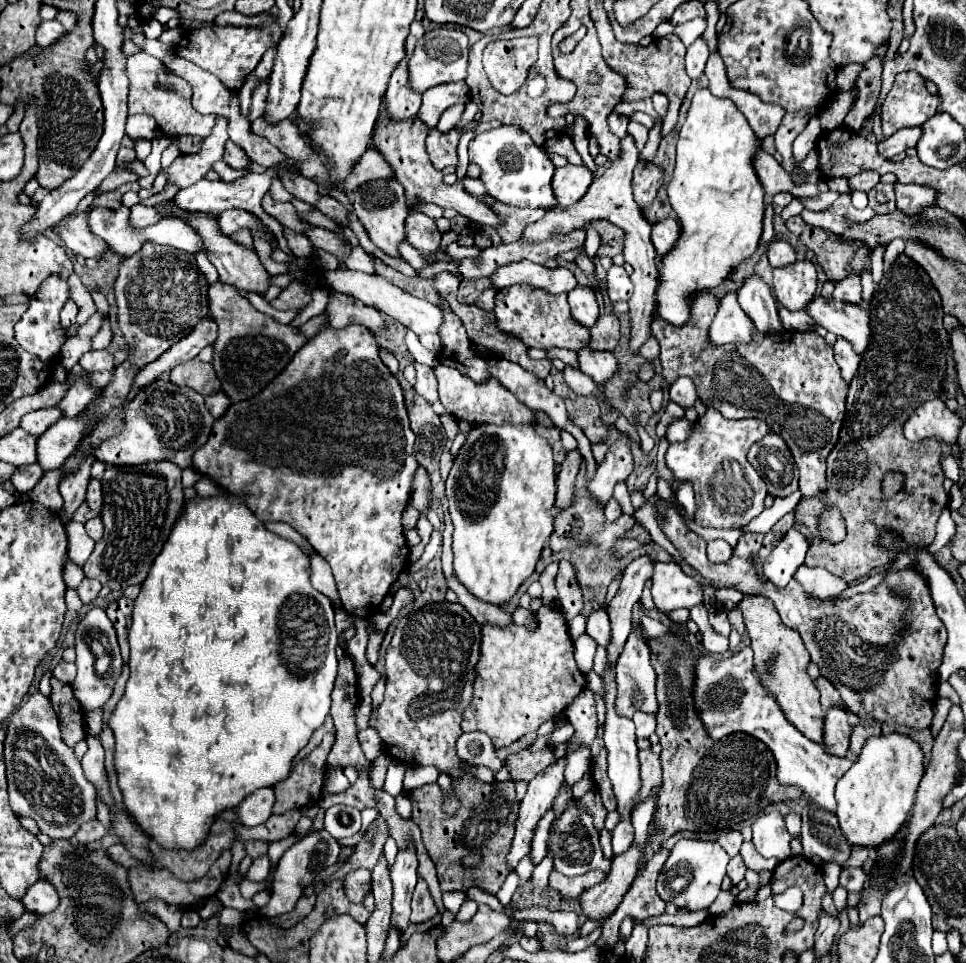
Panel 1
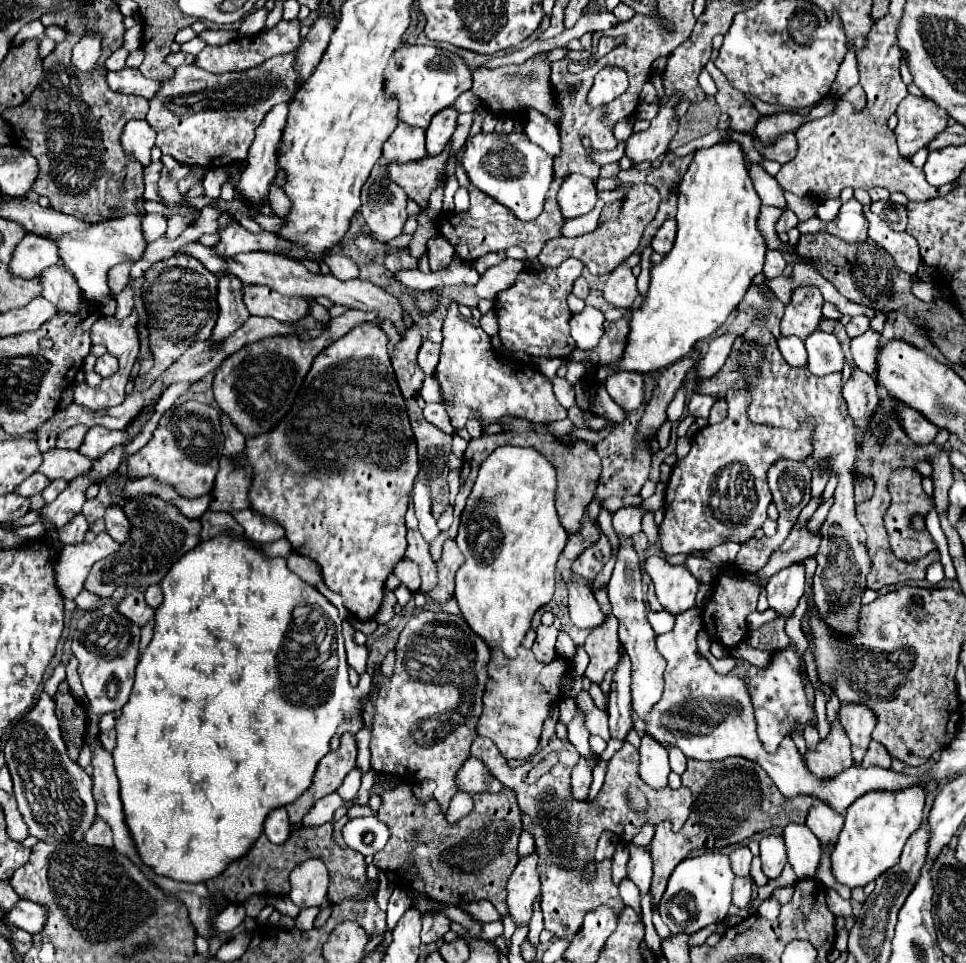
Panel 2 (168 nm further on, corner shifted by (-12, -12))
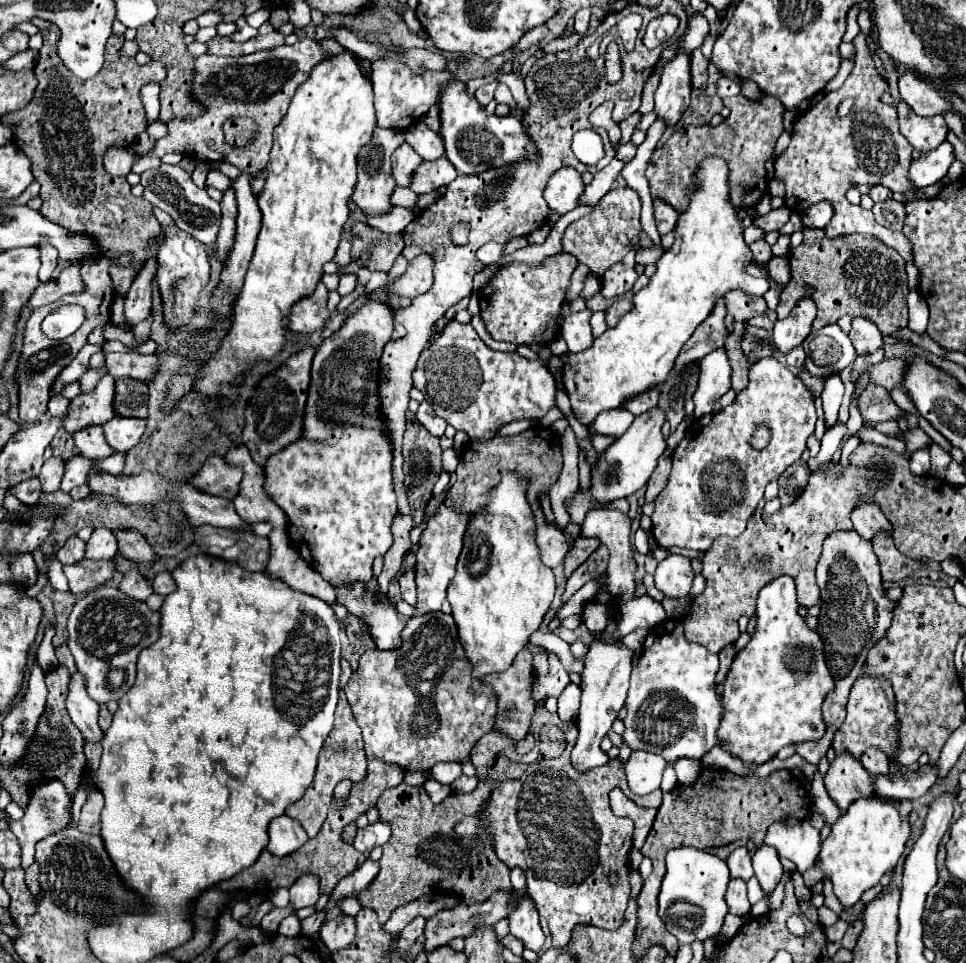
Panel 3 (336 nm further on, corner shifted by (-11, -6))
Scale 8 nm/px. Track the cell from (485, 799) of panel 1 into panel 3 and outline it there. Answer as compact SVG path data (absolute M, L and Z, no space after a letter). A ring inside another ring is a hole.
M498 758L498 760L494 760L490 764L486 780L482 780L476 786L474 792L464 794L464 796L462 794L450 794L442 804L432 804L432 800L428 798L428 794L426 794L426 790L422 786L408 786L408 784L402 782L400 786L394 786L394 788L384 790L384 794L378 798L376 806L380 810L380 818L392 822L392 840L382 846L384 854L380 858L380 872L378 872L378 876L368 886L368 890L364 890L358 896L360 902L362 902L362 906L372 908L378 914L380 924L384 924L390 918L390 912L392 910L396 910L398 906L404 906L406 902L412 902L414 898L420 898L424 894L450 892L450 894L456 894L464 904L482 904L494 892L500 892L500 890L502 892L510 892L512 890L512 884L510 884L510 868L496 856L496 850L494 850L492 840L486 838L484 834L478 834L476 838L460 838L460 836L454 834L454 826L464 816L480 814L484 810L484 806L488 806L494 784L506 782L506 780L516 780L522 774L524 774L524 764L514 764L514 762L506 760L506 758Z

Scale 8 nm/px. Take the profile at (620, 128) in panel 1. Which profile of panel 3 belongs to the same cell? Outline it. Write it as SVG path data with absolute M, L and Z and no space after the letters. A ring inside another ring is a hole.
M604 102L600 104L592 114L590 114L590 124L594 128L604 128L610 136L610 142L612 146L618 144L620 140L620 126L612 120L612 110L614 110L614 104L612 102Z

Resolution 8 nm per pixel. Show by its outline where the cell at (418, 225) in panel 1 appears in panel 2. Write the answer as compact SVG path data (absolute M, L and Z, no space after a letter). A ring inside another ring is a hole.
M457 304L449 306L443 322L441 358L433 372L441 384L441 396L445 396L445 410L453 428L463 428L469 418L481 420L481 426L499 422L503 416L523 418L529 422L549 424L567 418L567 410L557 402L551 380L541 374L533 364L505 360L491 346L489 334L479 326L459 320Z

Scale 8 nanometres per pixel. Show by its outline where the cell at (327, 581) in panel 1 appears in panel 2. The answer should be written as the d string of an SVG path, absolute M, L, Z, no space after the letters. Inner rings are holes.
M293 552L293 554L287 556L287 566L293 568L293 572L295 572L301 580L305 580L307 584L317 584L317 582L321 582L321 570L319 570L319 566L317 566L313 560L309 560L309 558L305 558L305 556L299 556L297 552Z

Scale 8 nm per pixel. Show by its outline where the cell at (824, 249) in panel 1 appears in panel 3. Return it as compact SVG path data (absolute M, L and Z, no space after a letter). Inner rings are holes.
M804 228L802 244L796 246L790 254L790 268L792 278L780 296L780 304L776 308L778 318L786 318L790 314L792 306L796 306L796 302L808 294L804 286L810 284L814 286L810 296L818 306L818 316L812 330L834 324L844 314L868 316L886 336L908 324L908 284L904 258L872 236L854 234L848 238L828 238L824 230Z

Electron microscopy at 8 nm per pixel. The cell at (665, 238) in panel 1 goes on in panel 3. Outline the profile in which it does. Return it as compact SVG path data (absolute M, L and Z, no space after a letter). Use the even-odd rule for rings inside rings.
M654 200L654 220L656 220L656 226L658 226L660 236L666 236L668 232L674 230L676 218L678 218L678 212L672 206Z

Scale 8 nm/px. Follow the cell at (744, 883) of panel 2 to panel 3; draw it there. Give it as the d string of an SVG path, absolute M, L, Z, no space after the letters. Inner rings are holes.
M732 878L726 890L726 904L728 912L736 916L744 916L750 912L750 902L746 896L746 882L742 878Z

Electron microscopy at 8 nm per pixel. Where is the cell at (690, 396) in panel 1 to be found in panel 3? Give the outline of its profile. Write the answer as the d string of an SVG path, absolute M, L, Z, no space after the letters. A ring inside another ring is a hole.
M714 350L712 354L700 360L700 378L694 392L696 418L712 414L714 402L722 398L730 390L730 364L726 358L726 350Z

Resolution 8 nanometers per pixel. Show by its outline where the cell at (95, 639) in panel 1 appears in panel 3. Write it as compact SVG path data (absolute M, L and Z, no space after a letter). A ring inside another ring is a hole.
M98 588L80 598L68 618L68 648L78 672L86 678L86 690L98 704L120 700L136 678L136 658L158 640L160 614L150 612L144 602L134 602L118 588Z

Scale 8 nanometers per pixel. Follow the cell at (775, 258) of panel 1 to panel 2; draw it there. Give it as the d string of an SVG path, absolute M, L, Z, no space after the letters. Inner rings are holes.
M769 250L765 258L767 258L767 260L765 260L765 266L763 266L763 274L765 274L765 278L781 276L781 274L783 274L783 268L785 268L785 260L783 260L783 256L781 256L777 250Z

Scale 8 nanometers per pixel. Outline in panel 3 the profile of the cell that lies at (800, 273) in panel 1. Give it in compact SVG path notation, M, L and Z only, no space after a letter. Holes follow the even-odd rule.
M804 296L794 310L790 312L788 318L784 320L776 320L774 324L774 332L772 332L772 342L780 352L788 352L796 346L800 346L810 330L812 330L812 322L816 318L816 304L812 298Z

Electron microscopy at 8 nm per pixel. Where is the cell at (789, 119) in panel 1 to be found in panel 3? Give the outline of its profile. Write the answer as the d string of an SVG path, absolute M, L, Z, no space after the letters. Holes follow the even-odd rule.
M860 32L854 38L854 70L846 78L844 86L836 92L826 94L812 110L800 114L794 124L790 146L776 158L776 178L786 184L786 206L796 212L804 212L808 206L822 202L824 198L832 202L834 216L826 226L826 234L846 236L854 232L872 234L886 246L894 248L908 264L912 262L912 242L902 234L876 222L871 210L854 205L844 198L846 190L852 184L882 184L890 190L900 190L902 194L908 190L916 190L908 176L908 168L912 164L912 146L902 138L898 130L896 108L890 108L882 102L882 94L890 92L886 78L878 72L868 42L868 34ZM844 98L854 98L856 104L846 118L836 116L836 108Z

